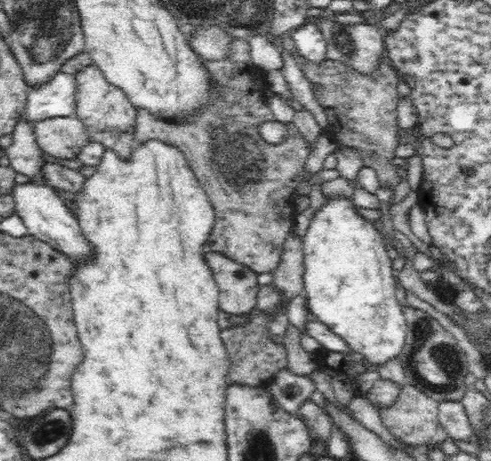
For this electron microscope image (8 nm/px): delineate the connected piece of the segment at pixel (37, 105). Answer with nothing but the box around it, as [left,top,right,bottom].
[25,71,77,122]

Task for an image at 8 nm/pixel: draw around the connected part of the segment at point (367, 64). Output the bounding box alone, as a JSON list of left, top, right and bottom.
[314,13,386,75]

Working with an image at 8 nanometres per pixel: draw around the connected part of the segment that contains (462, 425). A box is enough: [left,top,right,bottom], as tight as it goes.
[438,397,473,441]

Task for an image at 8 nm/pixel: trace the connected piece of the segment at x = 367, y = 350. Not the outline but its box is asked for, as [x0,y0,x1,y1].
[303,196,406,368]

